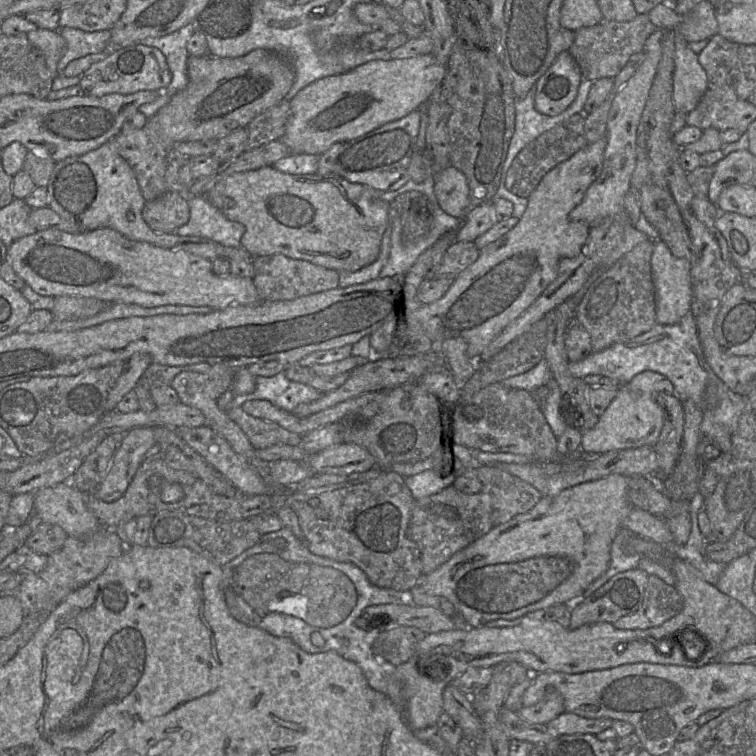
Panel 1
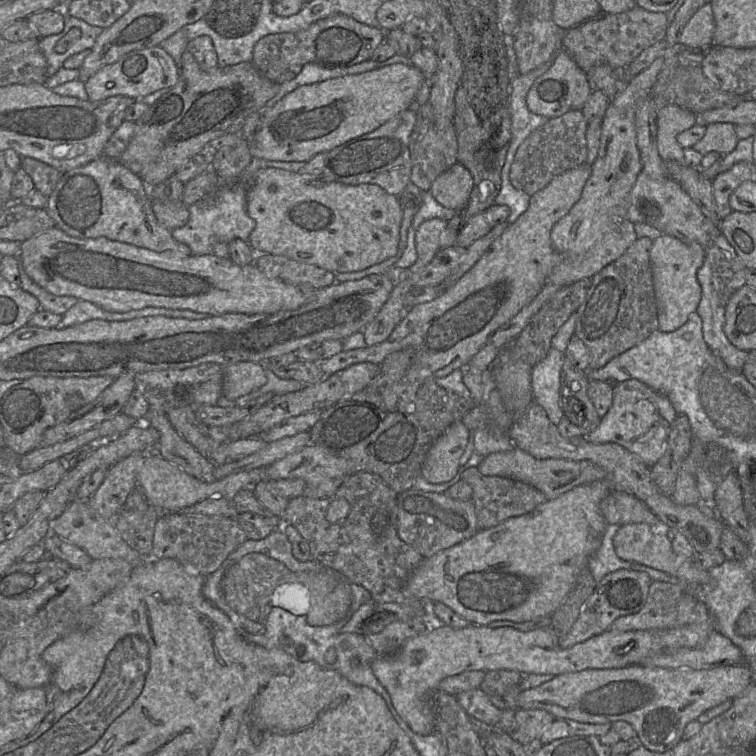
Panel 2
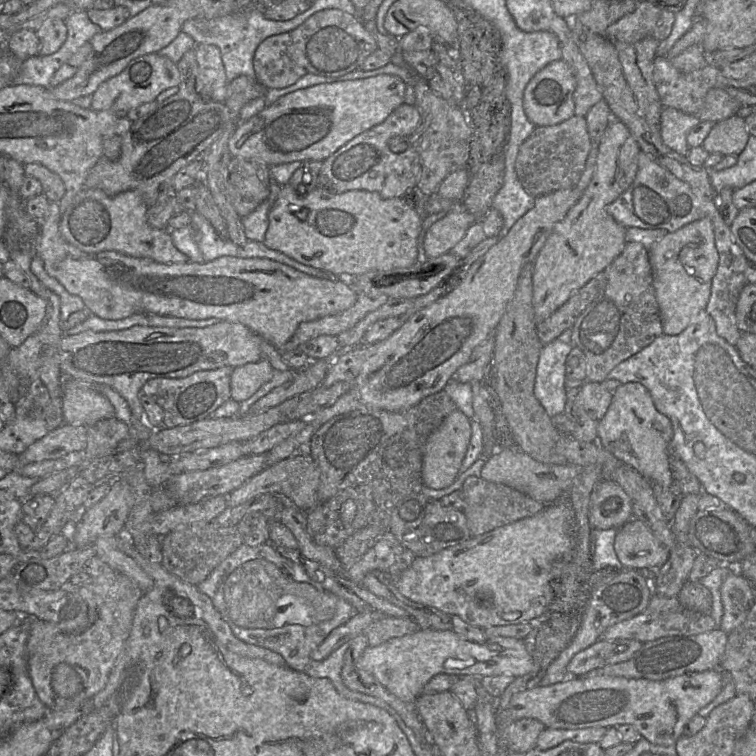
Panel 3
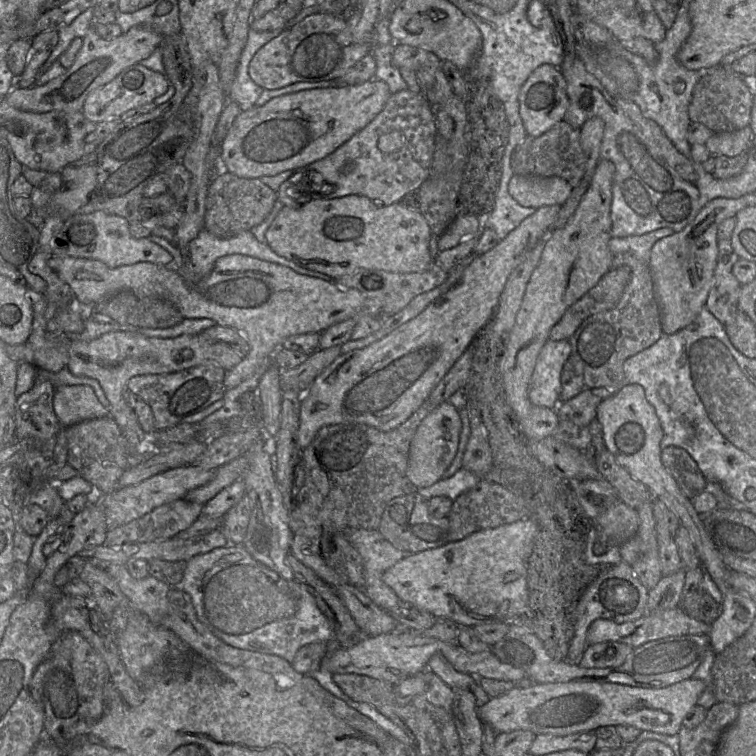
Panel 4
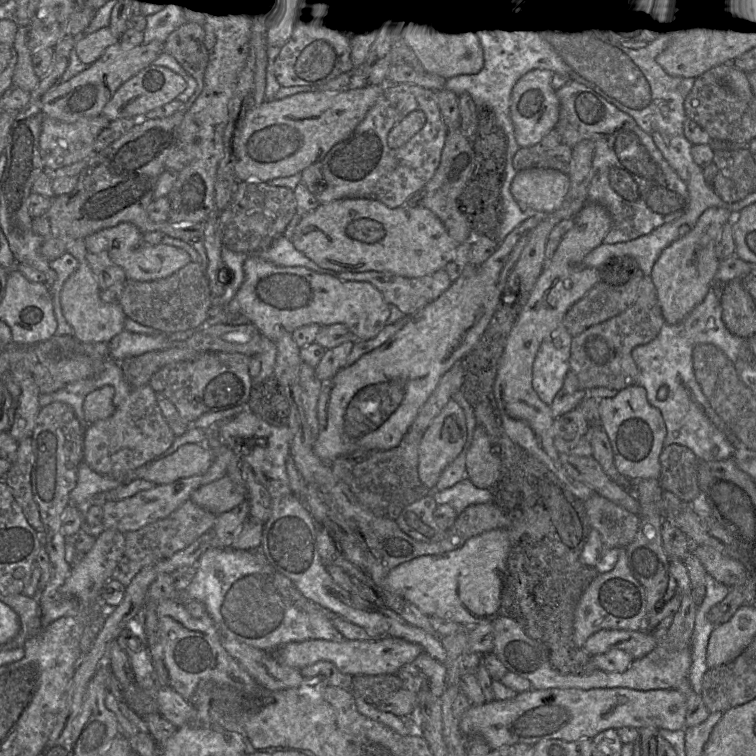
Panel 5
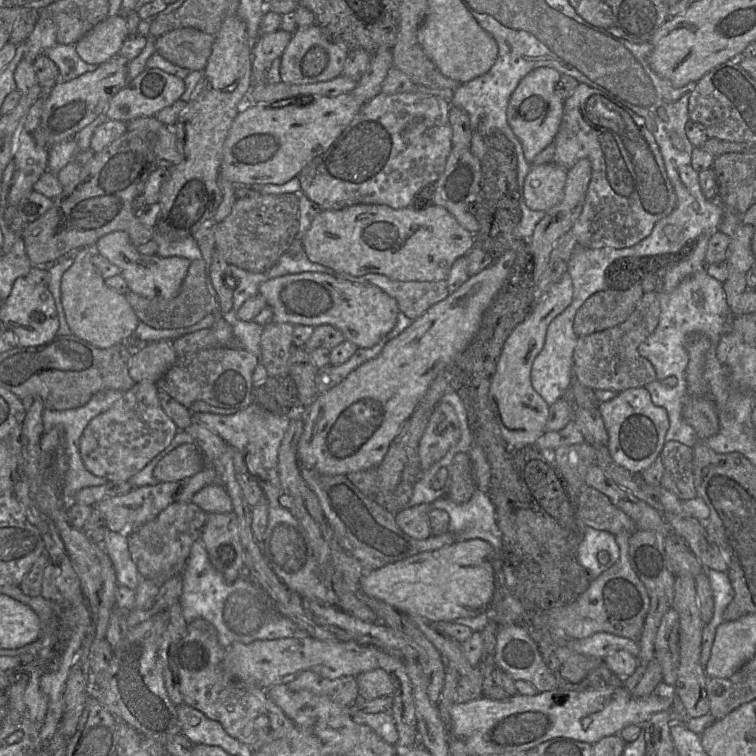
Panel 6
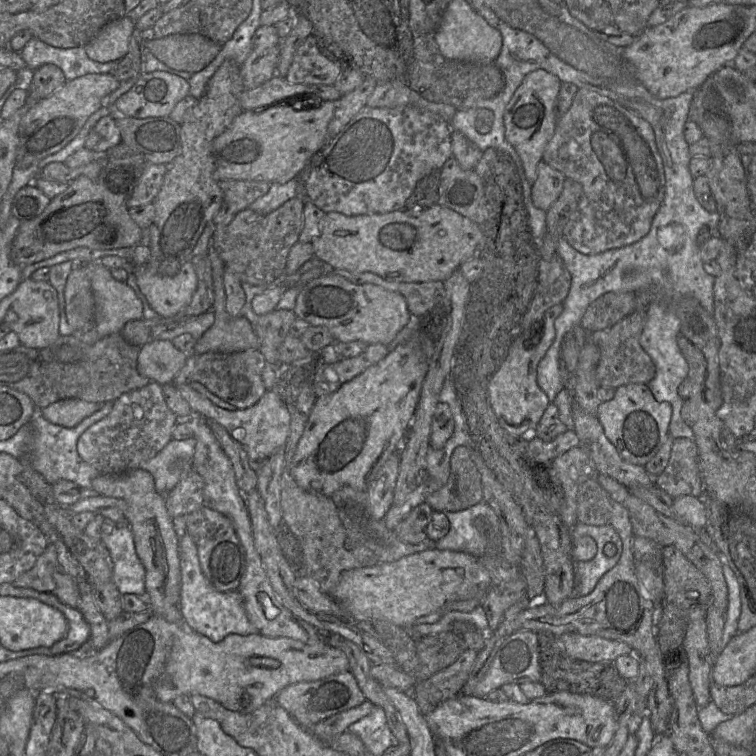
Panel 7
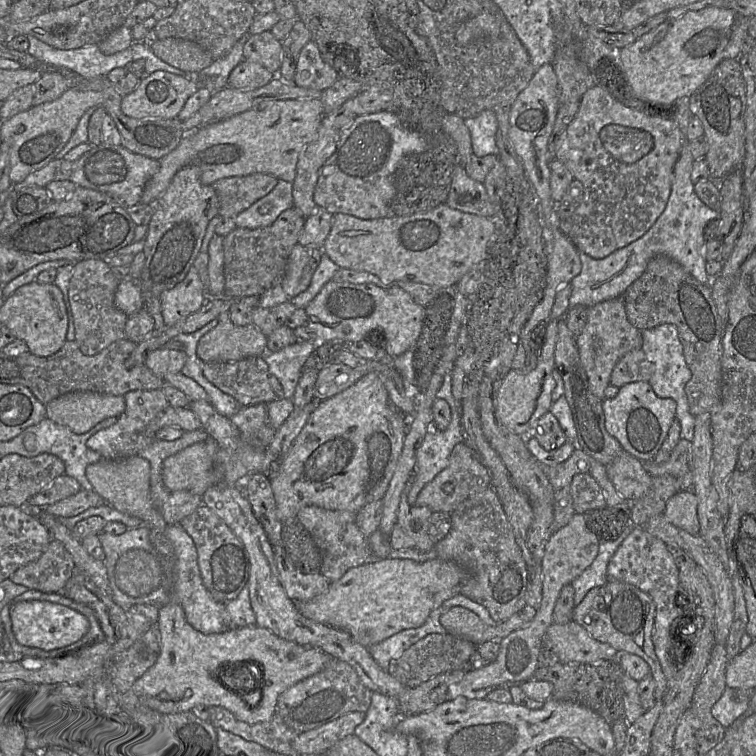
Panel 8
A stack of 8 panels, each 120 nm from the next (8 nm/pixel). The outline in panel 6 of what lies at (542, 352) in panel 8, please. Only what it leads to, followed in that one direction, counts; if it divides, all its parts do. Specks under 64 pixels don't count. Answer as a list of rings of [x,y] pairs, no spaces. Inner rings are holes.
[[[566,272],[558,283],[538,297],[530,314],[514,328],[506,340],[492,377],[489,389],[491,408],[504,438],[517,448],[535,445],[546,431],[550,405],[533,388],[531,370],[535,358],[544,347],[550,323],[571,304],[573,293],[571,276]]]

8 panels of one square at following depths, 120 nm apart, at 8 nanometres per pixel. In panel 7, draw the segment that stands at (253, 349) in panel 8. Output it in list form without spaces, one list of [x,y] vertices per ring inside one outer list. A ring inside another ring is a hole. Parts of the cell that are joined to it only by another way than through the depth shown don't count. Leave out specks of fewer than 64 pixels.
[[[210,242],[207,256],[210,259],[212,267],[214,304],[212,311],[215,316],[214,324],[206,330],[200,339],[197,340],[194,347],[194,353],[204,354],[208,352],[217,353],[234,353],[241,352],[248,349],[258,349],[259,339],[257,333],[251,323],[243,316],[231,317],[226,310],[226,294],[223,284],[223,275],[225,271],[225,264],[221,260],[212,242]]]

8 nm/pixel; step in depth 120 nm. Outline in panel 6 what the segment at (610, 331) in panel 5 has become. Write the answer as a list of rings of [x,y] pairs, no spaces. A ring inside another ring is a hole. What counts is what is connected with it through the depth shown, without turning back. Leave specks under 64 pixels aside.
[[[645,292],[635,310],[624,322],[578,337],[573,352],[573,377],[583,386],[593,390],[606,389],[617,392],[633,387],[644,387],[655,381],[655,368],[648,359],[639,354],[638,346],[656,329],[660,314],[658,292]]]

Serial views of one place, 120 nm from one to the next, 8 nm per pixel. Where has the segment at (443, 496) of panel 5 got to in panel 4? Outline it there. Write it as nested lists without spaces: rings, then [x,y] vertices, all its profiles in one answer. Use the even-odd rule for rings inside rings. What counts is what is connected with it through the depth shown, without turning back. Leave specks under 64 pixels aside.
[[[461,469],[449,479],[443,479],[433,486],[420,489],[420,495],[428,499],[446,496],[455,501],[460,495],[475,488],[481,479],[468,469]]]

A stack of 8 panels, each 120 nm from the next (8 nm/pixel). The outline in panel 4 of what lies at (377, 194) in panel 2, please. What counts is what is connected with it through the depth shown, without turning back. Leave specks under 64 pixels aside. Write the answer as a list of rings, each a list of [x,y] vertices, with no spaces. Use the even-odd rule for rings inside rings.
[[[283,188],[278,195],[282,207],[265,233],[265,243],[278,255],[306,268],[341,277],[377,269],[416,273],[435,264],[429,248],[432,231],[419,209],[401,202],[378,206],[363,195],[313,198],[306,203],[298,203]]]

